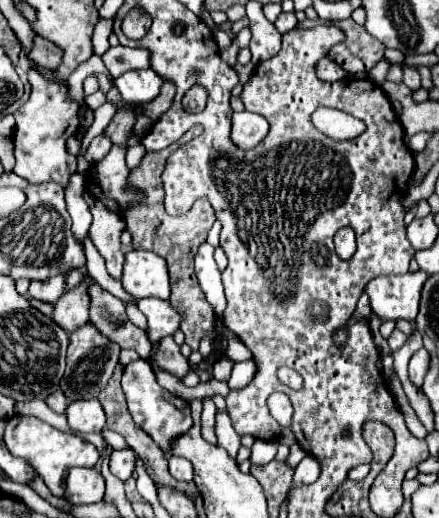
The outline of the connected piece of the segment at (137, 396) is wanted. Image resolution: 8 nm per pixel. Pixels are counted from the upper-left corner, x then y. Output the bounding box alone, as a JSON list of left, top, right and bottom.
[122,360,192,450]

